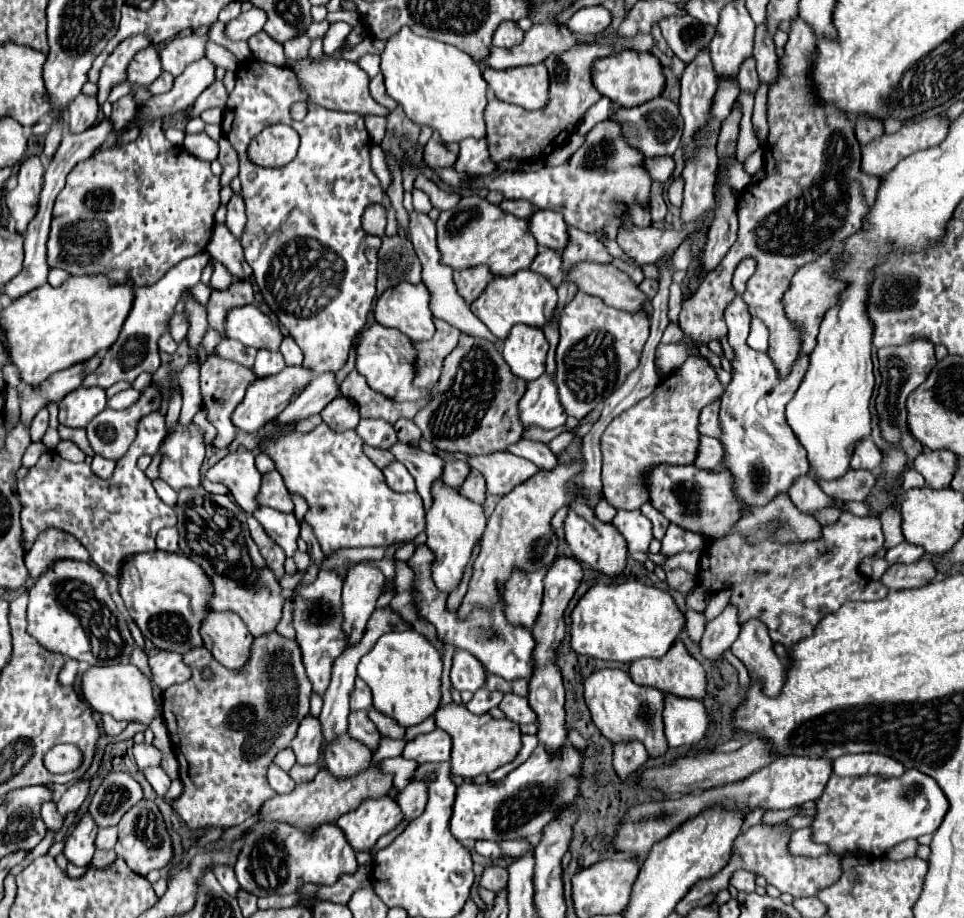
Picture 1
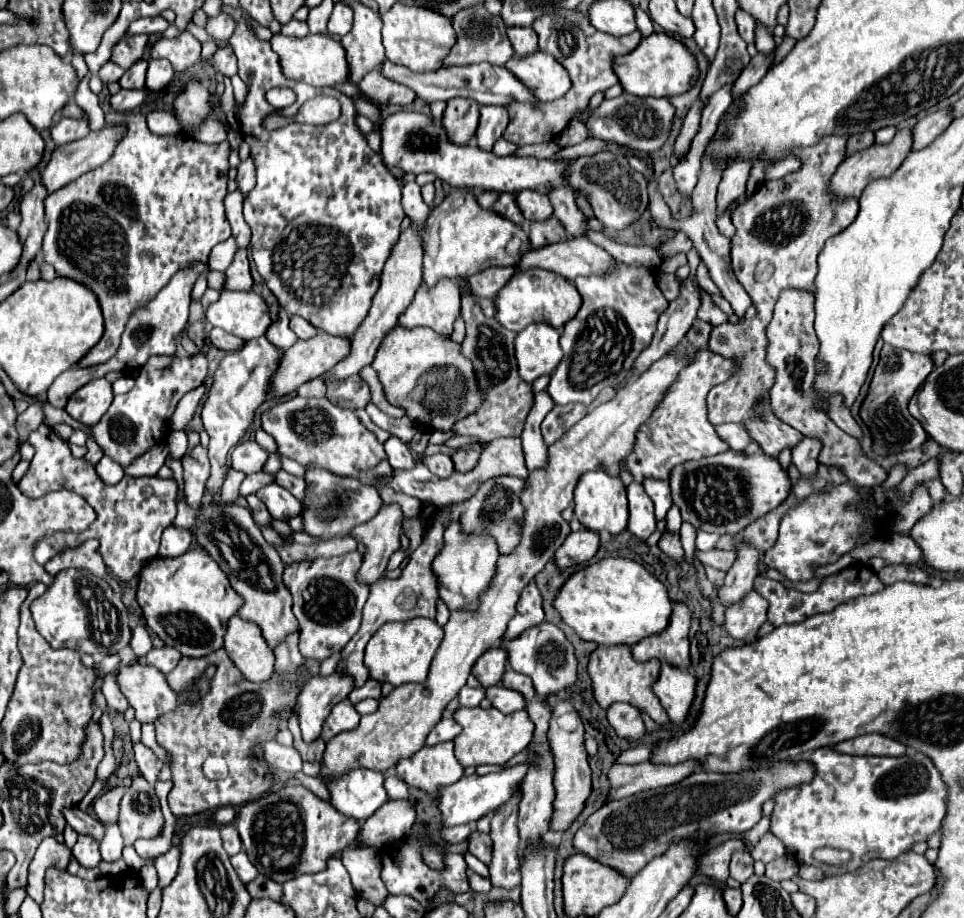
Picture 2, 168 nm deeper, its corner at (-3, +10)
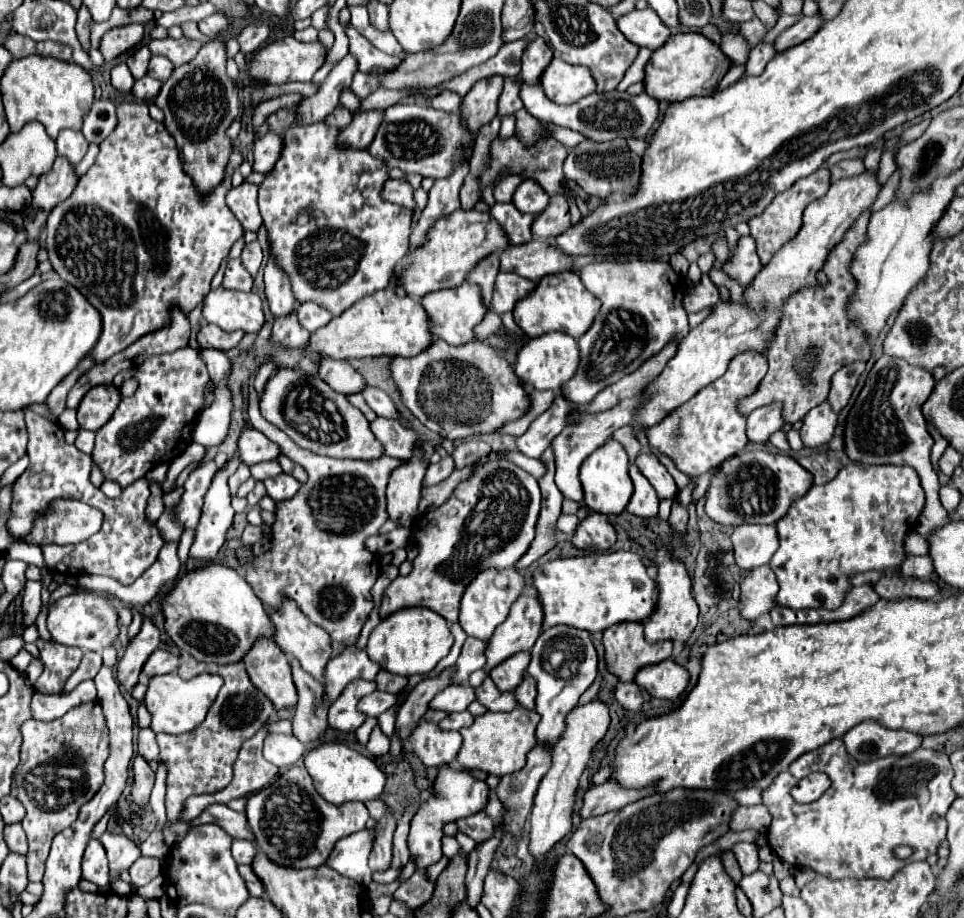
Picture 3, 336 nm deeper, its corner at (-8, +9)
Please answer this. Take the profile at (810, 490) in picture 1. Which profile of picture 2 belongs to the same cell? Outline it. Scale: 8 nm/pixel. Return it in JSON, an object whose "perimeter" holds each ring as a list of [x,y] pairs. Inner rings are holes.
{"perimeter":[[[804,438],[804,442],[800,442],[800,446],[796,446],[796,450],[792,450],[792,462],[802,476],[806,476],[806,478],[816,476],[816,470],[818,470],[816,454],[818,452],[820,452],[820,442],[816,442],[812,438]]]}

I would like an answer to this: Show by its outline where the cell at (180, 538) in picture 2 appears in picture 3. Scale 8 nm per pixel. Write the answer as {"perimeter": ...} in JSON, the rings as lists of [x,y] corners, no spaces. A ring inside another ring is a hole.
{"perimeter":[[[167,543],[161,549],[157,563],[153,563],[153,567],[149,567],[149,571],[145,571],[145,575],[141,575],[133,585],[121,585],[117,579],[101,575],[81,575],[77,577],[77,585],[79,589],[105,595],[117,603],[143,607],[151,603],[167,583],[177,579],[179,569],[181,561],[177,557],[177,543]]]}

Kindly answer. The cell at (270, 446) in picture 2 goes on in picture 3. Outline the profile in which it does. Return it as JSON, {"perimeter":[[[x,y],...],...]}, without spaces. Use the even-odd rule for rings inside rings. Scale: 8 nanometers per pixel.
{"perimeter":[[[267,361],[265,365],[261,365],[261,369],[259,369],[252,381],[252,385],[257,387],[259,399],[261,398],[261,395],[263,395],[267,379],[273,375],[273,369],[275,369],[275,363],[273,363],[273,361]]]}

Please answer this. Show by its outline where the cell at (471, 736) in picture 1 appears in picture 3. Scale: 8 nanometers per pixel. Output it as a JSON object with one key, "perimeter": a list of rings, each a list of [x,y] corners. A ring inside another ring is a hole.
{"perimeter":[[[517,707],[511,713],[485,713],[475,719],[473,727],[461,729],[463,745],[457,753],[457,763],[463,769],[481,769],[489,775],[511,775],[525,767],[525,755],[535,739],[535,729],[539,723],[537,711],[529,711],[525,707]]]}

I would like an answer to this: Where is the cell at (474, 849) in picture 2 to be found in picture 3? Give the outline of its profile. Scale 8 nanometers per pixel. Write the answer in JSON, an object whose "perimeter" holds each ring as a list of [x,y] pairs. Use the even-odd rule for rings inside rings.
{"perimeter":[[[479,811],[479,815],[471,815],[465,817],[457,823],[459,831],[463,831],[465,835],[469,835],[471,839],[479,841],[479,839],[489,839],[489,835],[493,835],[493,821],[487,817],[485,811]]]}

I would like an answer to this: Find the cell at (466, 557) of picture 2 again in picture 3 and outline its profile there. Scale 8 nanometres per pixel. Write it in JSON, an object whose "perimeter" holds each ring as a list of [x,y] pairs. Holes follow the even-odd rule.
{"perimeter":[[[513,567],[505,569],[505,571],[497,571],[497,569],[481,571],[481,575],[477,575],[477,579],[473,579],[473,583],[469,583],[469,587],[465,589],[465,595],[461,599],[459,623],[461,623],[463,631],[469,637],[475,637],[481,641],[489,639],[489,635],[493,635],[497,625],[501,625],[507,619],[511,605],[517,601],[517,597],[521,597],[523,591],[525,591],[525,581],[521,575],[517,575],[517,571],[513,571]]]}

